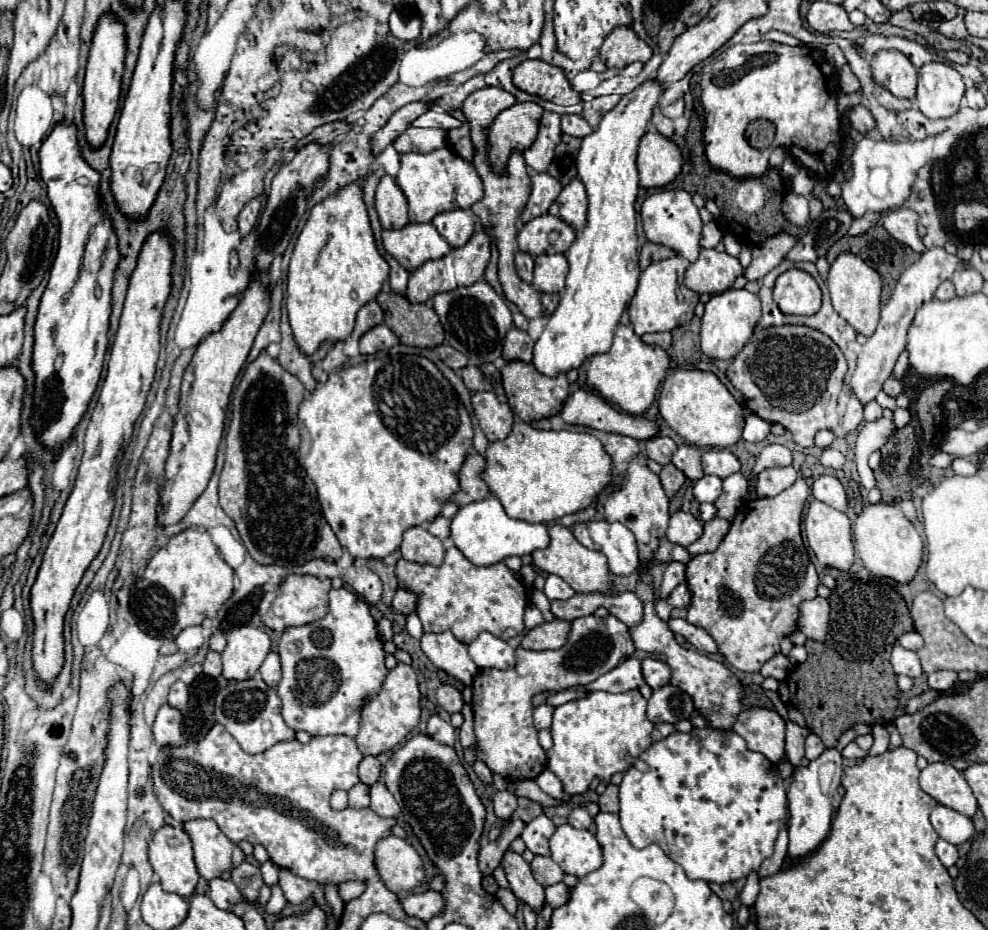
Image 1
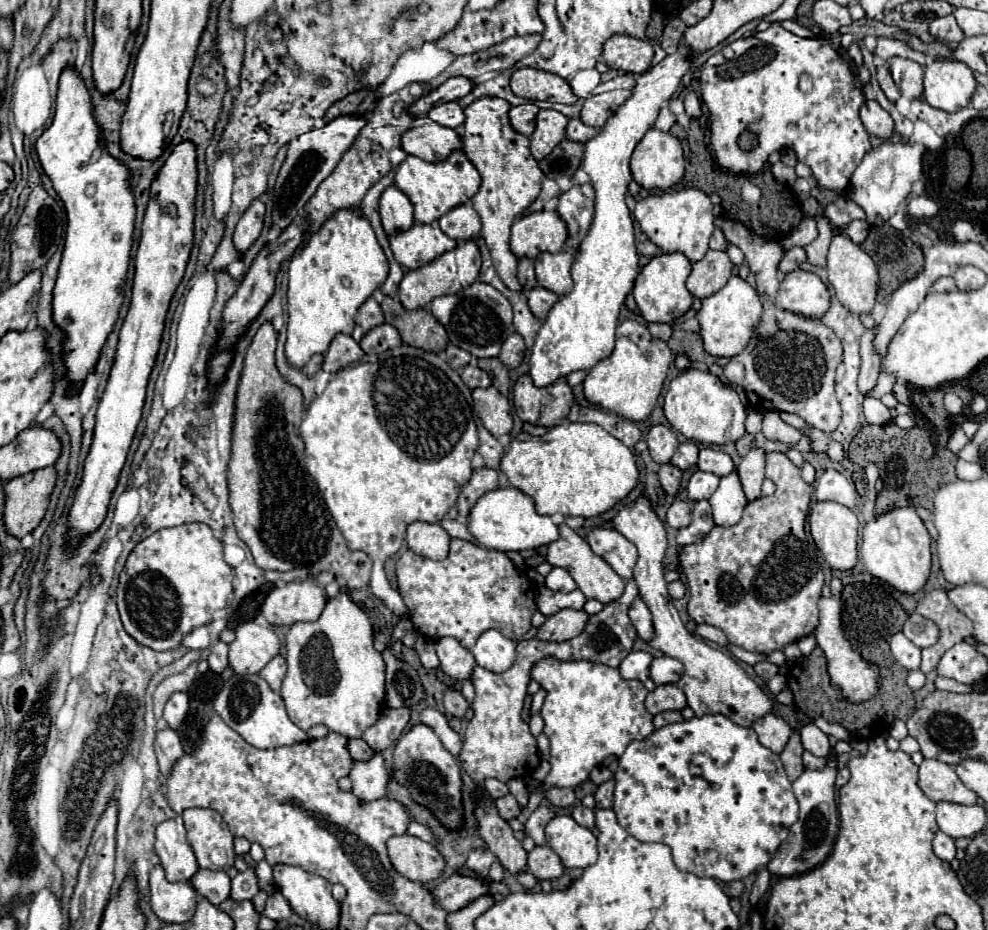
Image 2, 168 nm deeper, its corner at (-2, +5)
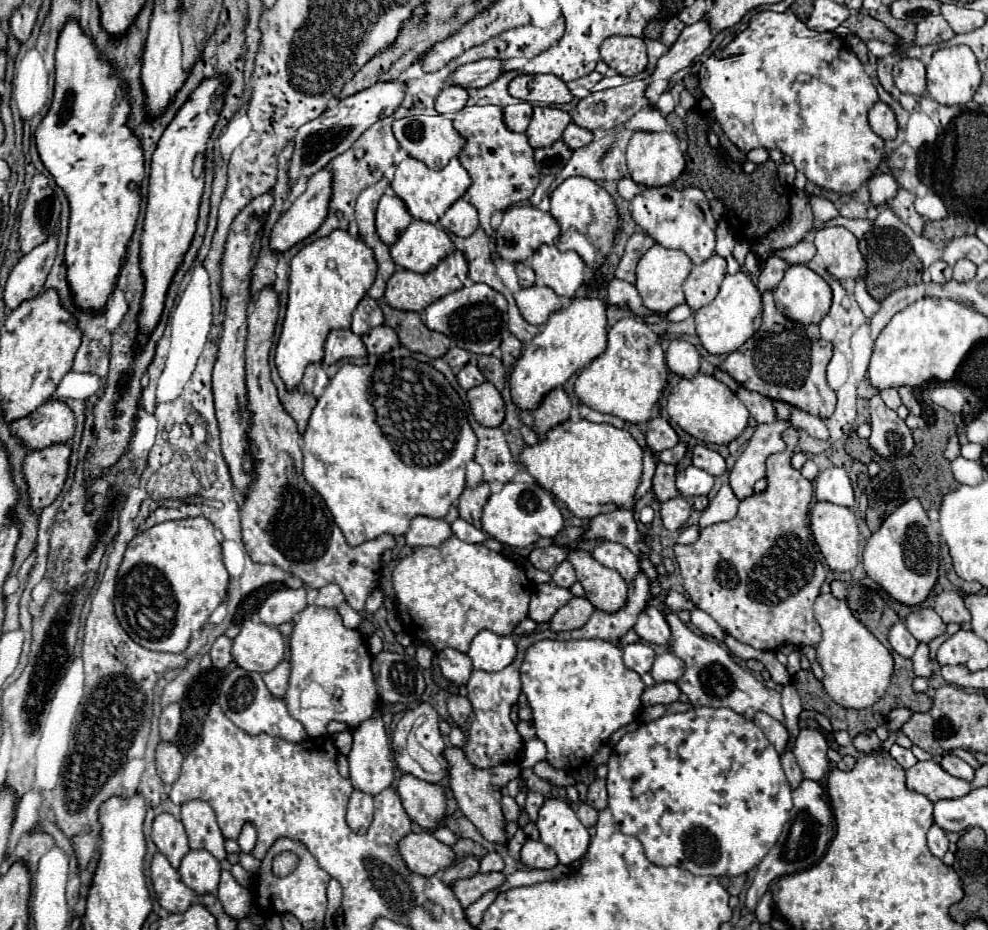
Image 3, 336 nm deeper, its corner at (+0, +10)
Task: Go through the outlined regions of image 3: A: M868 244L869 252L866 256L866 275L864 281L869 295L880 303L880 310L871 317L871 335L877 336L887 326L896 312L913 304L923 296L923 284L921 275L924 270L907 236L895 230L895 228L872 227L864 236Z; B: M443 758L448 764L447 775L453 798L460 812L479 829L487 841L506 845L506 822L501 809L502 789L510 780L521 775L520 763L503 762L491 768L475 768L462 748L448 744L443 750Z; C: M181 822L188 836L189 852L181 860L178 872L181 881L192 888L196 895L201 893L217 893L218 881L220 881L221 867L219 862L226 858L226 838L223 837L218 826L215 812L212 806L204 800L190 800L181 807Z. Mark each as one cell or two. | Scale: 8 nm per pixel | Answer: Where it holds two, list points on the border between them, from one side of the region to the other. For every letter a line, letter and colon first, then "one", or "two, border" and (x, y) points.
A: two, border (920, 282), (900, 286), (891, 291), (880, 303)
B: one
C: two, border (190, 849), (207, 849), (219, 861)

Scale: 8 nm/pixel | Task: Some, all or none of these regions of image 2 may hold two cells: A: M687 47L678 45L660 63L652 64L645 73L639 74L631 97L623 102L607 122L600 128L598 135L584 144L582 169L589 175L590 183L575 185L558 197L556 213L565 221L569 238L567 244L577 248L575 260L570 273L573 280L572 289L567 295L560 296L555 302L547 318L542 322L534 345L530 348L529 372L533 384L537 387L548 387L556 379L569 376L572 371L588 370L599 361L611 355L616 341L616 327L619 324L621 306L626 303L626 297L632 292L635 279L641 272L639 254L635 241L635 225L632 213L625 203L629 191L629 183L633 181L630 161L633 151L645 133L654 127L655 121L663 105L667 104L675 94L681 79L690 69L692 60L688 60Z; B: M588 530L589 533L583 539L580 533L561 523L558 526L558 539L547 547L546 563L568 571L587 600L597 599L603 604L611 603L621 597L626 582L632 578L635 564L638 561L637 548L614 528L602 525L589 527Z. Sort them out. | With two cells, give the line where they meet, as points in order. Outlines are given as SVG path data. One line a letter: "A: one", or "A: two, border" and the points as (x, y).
A: two, border (590, 183), (594, 191), (593, 214), (590, 225), (578, 248)
B: two, border (586, 538), (585, 540), (590, 547), (626, 581)

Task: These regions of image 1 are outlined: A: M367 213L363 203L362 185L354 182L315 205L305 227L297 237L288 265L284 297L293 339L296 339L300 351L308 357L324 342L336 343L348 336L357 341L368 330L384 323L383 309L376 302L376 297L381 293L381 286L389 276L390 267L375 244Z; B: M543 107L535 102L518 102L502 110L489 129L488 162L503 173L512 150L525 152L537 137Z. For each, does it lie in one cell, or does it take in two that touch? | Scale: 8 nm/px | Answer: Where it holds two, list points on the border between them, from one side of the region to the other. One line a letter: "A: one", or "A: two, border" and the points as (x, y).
A: two, border (375, 299), (369, 300), (355, 314), (350, 336)
B: one

